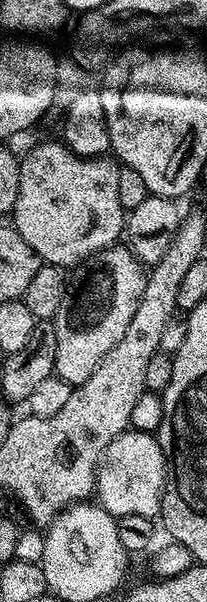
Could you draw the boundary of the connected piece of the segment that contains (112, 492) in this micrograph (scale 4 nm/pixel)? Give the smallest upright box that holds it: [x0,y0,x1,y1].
[95,430,167,518]

